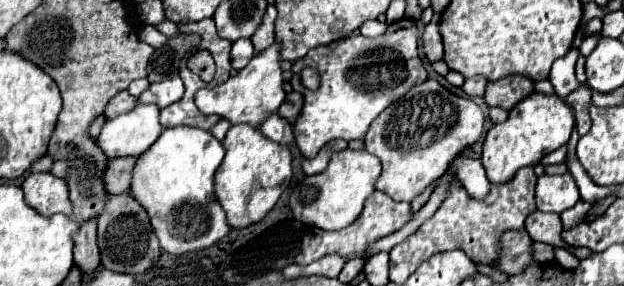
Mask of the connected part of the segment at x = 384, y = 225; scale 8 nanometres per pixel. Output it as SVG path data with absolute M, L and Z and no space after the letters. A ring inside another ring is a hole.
M374 191L372 197L368 197L368 201L366 201L366 205L364 205L364 211L362 211L362 215L356 219L356 223L352 223L352 225L348 225L348 227L344 227L344 229L338 231L324 231L316 227L309 230L307 229L304 232L304 237L302 237L302 251L300 251L300 255L296 257L296 263L308 265L308 263L312 263L312 261L316 261L316 259L333 253L338 253L338 255L344 257L344 259L364 257L368 245L376 243L380 237L390 235L392 231L402 229L402 227L408 223L408 219L412 219L412 215L414 215L414 213L412 213L410 203L404 203L404 201L398 203L398 201L390 199L386 193L382 193L382 191Z

